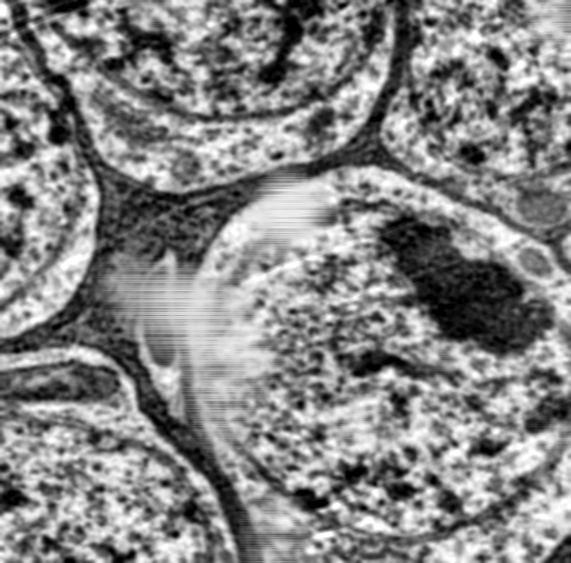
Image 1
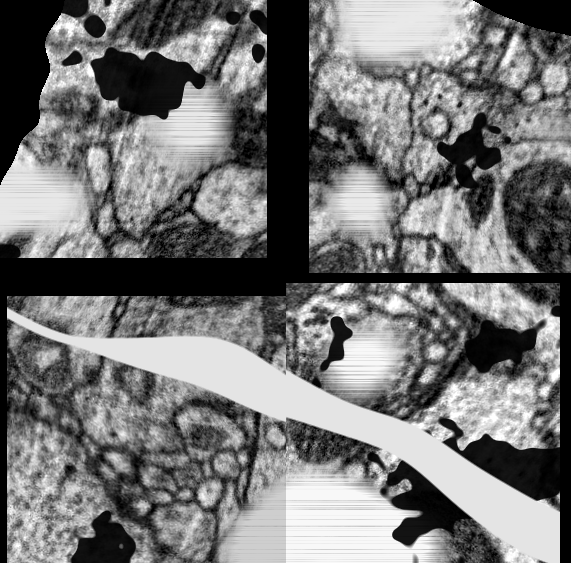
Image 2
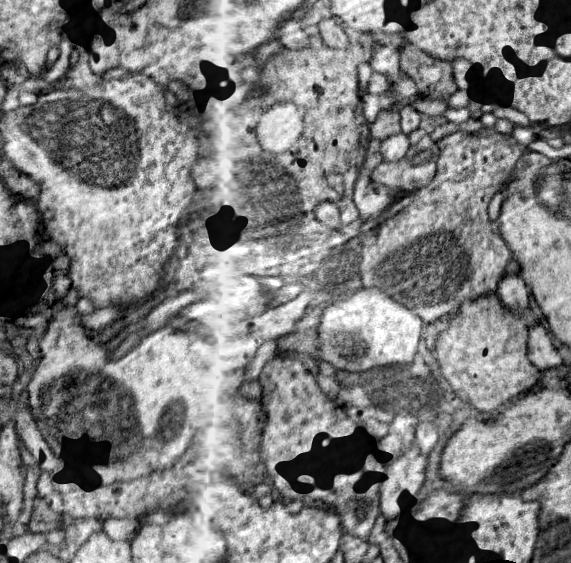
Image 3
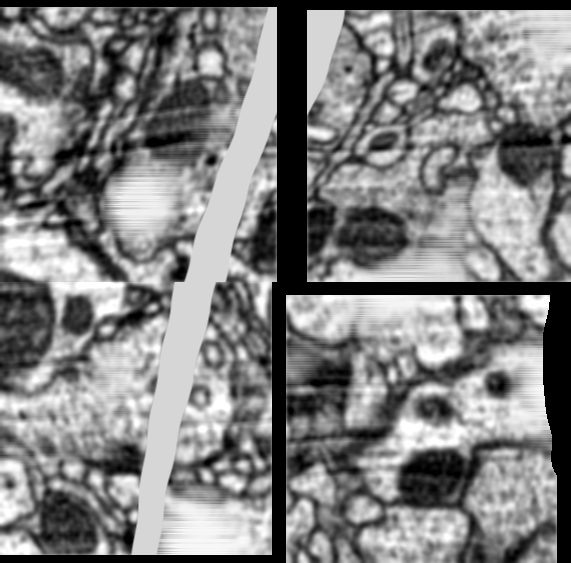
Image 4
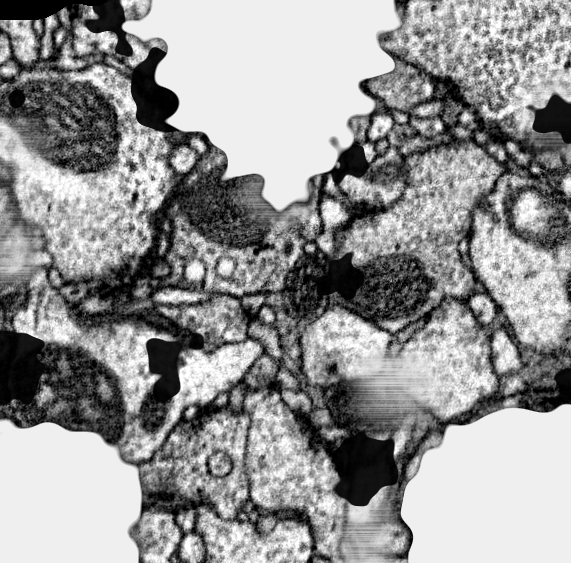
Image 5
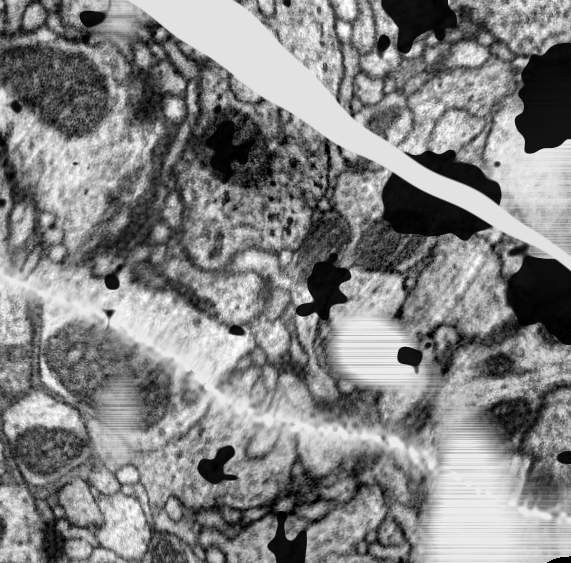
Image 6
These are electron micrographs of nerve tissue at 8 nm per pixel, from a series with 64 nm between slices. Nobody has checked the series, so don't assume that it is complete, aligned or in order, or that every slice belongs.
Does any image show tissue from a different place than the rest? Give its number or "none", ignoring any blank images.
1

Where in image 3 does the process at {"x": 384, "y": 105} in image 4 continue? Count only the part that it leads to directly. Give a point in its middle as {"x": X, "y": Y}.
{"x": 395, "y": 149}

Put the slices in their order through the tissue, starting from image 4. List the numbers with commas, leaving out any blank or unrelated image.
4, 6, 2, 5, 3

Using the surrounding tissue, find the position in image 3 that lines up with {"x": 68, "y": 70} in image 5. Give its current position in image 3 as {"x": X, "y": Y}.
{"x": 86, "y": 89}

